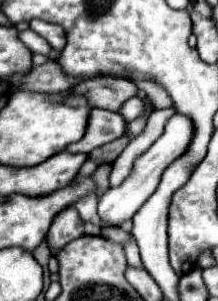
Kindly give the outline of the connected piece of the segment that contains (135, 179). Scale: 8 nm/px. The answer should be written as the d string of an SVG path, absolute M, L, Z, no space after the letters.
M172 116L166 126L164 126L164 134L142 154L136 158L134 162L134 168L132 168L132 174L118 186L118 188L110 188L98 202L98 216L102 222L106 224L112 224L112 226L118 226L120 222L128 220L134 216L134 212L150 198L150 194L158 188L158 182L160 182L160 176L164 172L164 168L174 162L184 150L186 150L186 144L190 144L190 136L192 136L192 124L190 120L186 120L184 116Z

